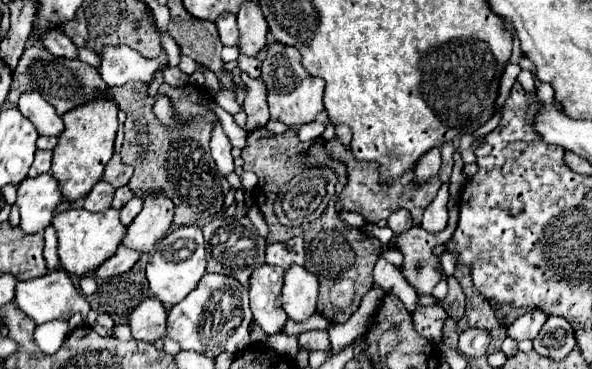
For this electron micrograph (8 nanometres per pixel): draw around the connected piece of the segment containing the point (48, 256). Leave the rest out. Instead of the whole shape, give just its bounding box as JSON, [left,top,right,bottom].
[45,226,59,270]

